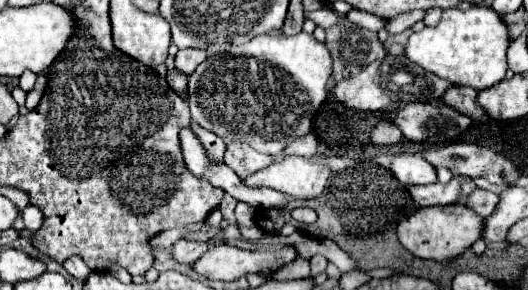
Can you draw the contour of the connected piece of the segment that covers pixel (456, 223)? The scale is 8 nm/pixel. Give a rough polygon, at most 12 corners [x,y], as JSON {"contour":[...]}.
{"contour":[[466,204],[430,206],[398,226],[418,258],[446,262],[484,232]]}

